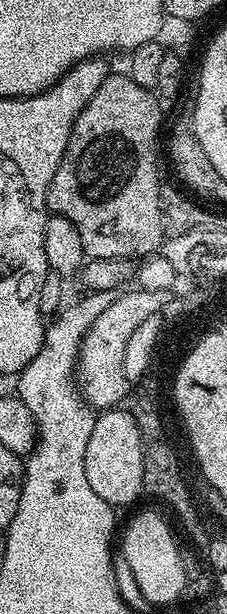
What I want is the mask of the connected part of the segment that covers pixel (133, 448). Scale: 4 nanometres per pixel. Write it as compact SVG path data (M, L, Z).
M125 406L106 408L91 426L91 438L85 451L87 482L91 490L114 506L133 504L142 495L143 444L140 442L139 425Z

